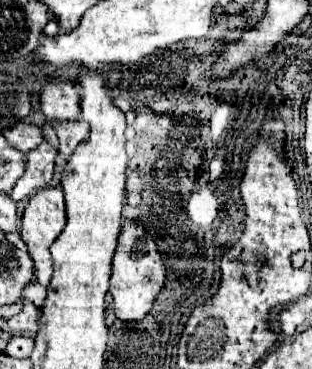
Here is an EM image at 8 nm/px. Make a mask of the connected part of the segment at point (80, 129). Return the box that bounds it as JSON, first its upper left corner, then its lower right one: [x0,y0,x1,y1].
[51,119,89,159]

